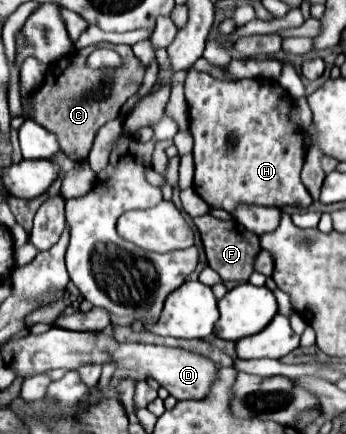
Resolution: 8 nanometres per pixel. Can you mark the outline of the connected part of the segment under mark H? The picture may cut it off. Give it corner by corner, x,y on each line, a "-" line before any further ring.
191,72
185,80
185,98
187,98
187,104
189,104
189,126
191,126
191,134
195,138
195,148
193,148
193,156
195,156
195,192
205,200
209,202
209,206
215,206
215,208
223,208
227,212
231,212
237,204
245,202
245,204
259,204
259,206
277,206
277,208
283,208
283,206
297,206
297,208
309,208
313,198
311,194
307,192
307,188
303,186
299,174
301,174
301,168
303,168
303,160
305,160
305,154
303,154
303,136
301,136
301,130
289,120
289,112
291,112
291,98
289,102
281,102
281,96
283,96
283,90
281,86
273,84
273,82
267,82
267,80
239,80
239,82
219,82
215,80
213,76
193,76
195,72

